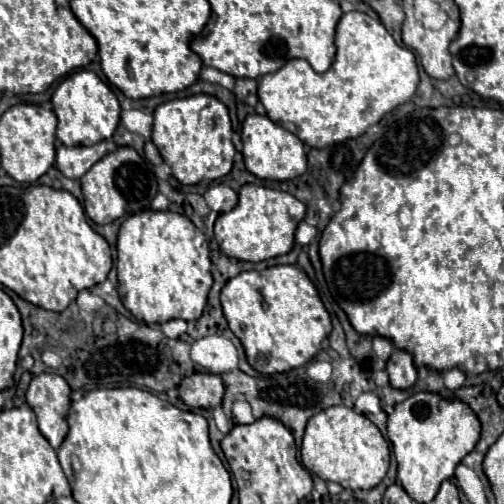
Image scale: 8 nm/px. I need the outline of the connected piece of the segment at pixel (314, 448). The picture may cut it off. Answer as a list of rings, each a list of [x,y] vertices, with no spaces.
[[[332,406],[312,416],[300,446],[302,464],[326,482],[338,482],[352,490],[370,490],[382,482],[390,464],[390,446],[380,430],[348,406]]]

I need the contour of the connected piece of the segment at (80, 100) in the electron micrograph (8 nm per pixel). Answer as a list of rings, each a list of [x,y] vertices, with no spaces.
[[[80,70],[66,76],[52,96],[52,106],[58,116],[56,138],[64,146],[90,146],[112,138],[120,124],[120,104],[116,94],[92,70]]]

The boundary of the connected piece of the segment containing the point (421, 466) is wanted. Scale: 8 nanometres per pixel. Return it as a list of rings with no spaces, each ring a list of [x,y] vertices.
[[[416,392],[404,402],[394,406],[394,412],[388,416],[388,440],[392,442],[394,456],[398,460],[398,480],[408,496],[416,502],[430,502],[444,480],[454,476],[454,468],[460,460],[474,450],[480,436],[480,420],[474,410],[460,398],[442,398],[436,392]]]

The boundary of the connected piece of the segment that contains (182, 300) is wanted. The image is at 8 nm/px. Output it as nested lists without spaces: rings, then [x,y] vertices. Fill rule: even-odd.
[[[144,210],[128,216],[118,232],[118,294],[126,310],[146,324],[162,324],[174,318],[186,322],[202,316],[213,284],[206,236],[176,212]]]

